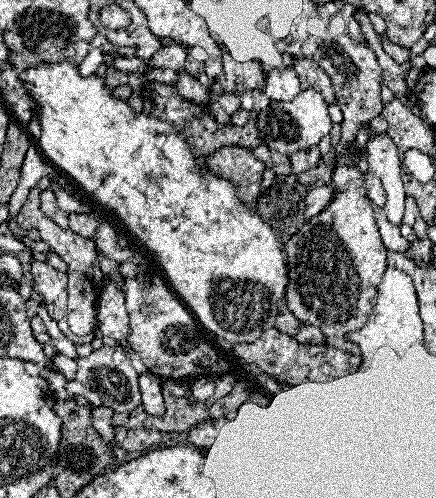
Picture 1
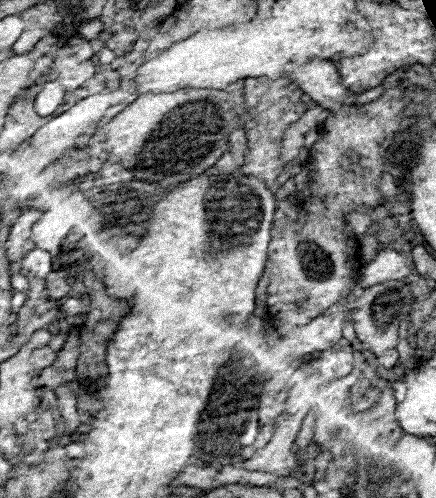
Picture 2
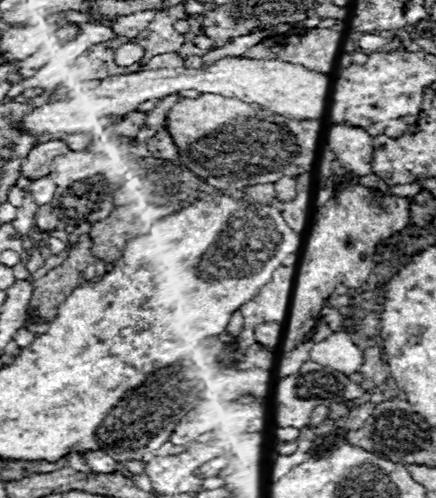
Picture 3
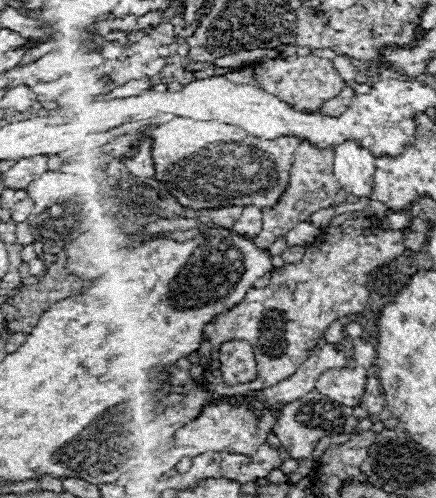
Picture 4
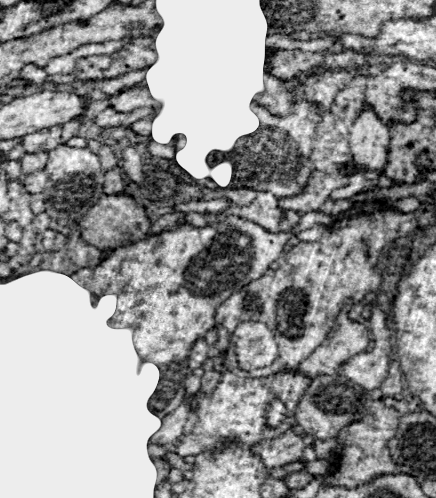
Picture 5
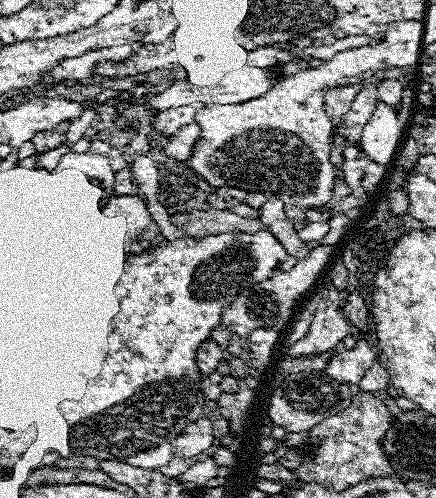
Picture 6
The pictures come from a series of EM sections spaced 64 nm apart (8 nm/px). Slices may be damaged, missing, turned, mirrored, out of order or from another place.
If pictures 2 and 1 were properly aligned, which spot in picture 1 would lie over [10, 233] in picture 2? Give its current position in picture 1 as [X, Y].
[323, 71]

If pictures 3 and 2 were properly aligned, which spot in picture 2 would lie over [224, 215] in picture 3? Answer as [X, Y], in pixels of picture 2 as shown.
[199, 204]

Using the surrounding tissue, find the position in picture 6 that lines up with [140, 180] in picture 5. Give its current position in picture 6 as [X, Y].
[152, 184]

